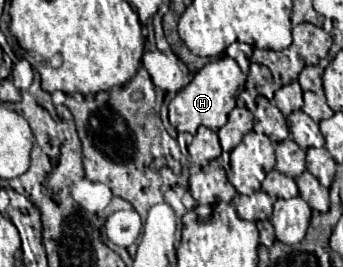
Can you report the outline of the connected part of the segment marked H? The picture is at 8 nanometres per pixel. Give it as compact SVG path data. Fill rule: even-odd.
M222 56L220 60L206 64L192 78L192 82L186 88L182 88L176 94L176 98L170 102L170 106L168 106L170 124L178 132L190 132L190 134L194 134L198 130L198 126L206 126L210 130L222 128L226 124L230 110L236 106L236 98L244 86L244 80L246 80L246 74L242 74L238 64L230 56Z

